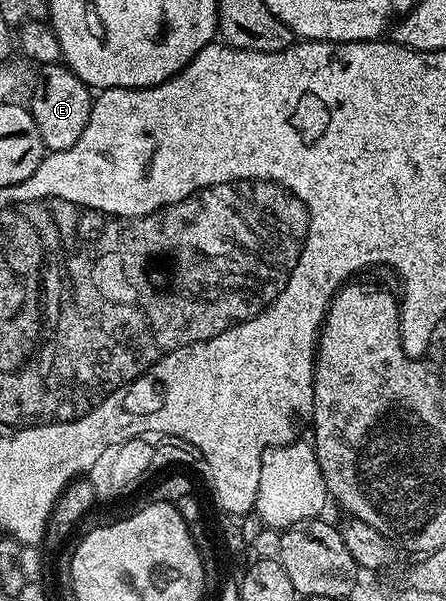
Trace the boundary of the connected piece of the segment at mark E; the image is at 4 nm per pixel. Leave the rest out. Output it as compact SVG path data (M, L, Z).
M48 62L38 67L35 87L31 90L29 109L41 132L41 140L48 151L68 150L81 140L85 124L89 124L89 112L93 101L92 91L65 64Z

